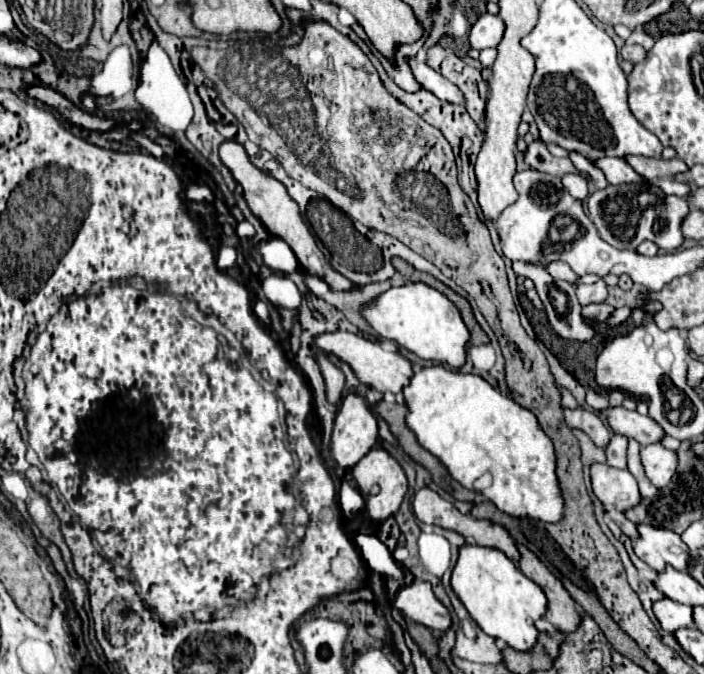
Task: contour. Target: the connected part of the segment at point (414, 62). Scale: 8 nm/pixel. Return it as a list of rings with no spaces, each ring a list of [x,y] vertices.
[[[409,57],[407,63],[411,67],[411,73],[413,73],[415,81],[421,87],[425,87],[427,91],[431,91],[435,97],[439,97],[443,101],[451,101],[451,103],[463,103],[463,95],[457,89],[457,85],[447,81],[441,73],[431,69],[425,61],[419,61],[417,57]]]

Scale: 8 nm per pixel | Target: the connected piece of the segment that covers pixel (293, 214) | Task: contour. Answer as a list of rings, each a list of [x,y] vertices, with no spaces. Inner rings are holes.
[[[223,141],[219,145],[219,157],[221,157],[223,165],[229,167],[231,175],[235,177],[235,181],[243,187],[243,197],[245,197],[249,209],[253,211],[253,215],[265,225],[265,229],[271,235],[281,237],[291,247],[291,251],[295,253],[299,265],[305,269],[305,273],[323,279],[335,291],[343,291],[343,289],[351,289],[353,287],[353,283],[349,279],[345,279],[341,273],[333,271],[333,267],[327,263],[327,259],[323,257],[321,249],[315,243],[313,233],[305,225],[305,221],[303,221],[303,217],[299,213],[297,203],[293,203],[293,199],[289,199],[283,183],[279,183],[277,179],[273,179],[271,175],[265,175],[263,171],[257,171],[257,167],[253,167],[253,163],[249,161],[243,145],[237,143],[237,141]]]

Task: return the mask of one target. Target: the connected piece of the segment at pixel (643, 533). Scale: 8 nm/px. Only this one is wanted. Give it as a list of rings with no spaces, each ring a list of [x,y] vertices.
[[[637,525],[639,539],[633,541],[635,555],[645,561],[655,571],[661,571],[665,565],[673,565],[679,571],[687,571],[687,557],[685,543],[681,543],[681,537],[669,529],[653,527],[653,525]]]

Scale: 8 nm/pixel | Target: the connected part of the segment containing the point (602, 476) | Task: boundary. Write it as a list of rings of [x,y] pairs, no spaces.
[[[605,463],[591,465],[593,493],[605,507],[615,507],[625,511],[641,501],[637,479],[627,469],[613,469]]]

